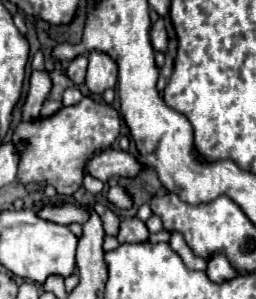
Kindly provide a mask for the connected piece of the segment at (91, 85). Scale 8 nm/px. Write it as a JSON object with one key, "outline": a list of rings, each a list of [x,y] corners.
{"outline":[[[90,52],[88,60],[90,64],[86,74],[86,86],[90,94],[102,94],[108,88],[116,88],[116,82],[118,82],[116,62],[102,52]]]}

